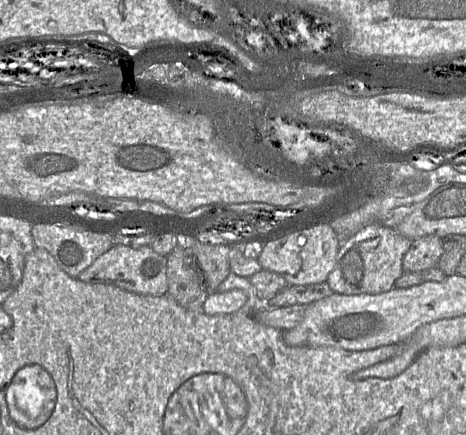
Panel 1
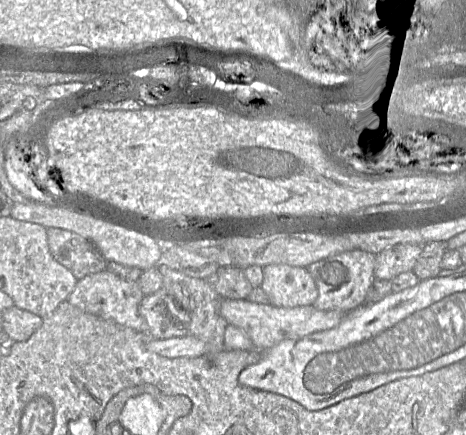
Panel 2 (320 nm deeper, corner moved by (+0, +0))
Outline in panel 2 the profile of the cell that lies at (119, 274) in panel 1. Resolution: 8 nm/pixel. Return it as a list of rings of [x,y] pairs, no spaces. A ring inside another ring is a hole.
[[[104,270],[89,274],[78,280],[67,301],[73,306],[119,325],[128,327],[138,333],[145,333],[147,323],[139,313],[139,305],[144,298],[137,281],[126,281]]]

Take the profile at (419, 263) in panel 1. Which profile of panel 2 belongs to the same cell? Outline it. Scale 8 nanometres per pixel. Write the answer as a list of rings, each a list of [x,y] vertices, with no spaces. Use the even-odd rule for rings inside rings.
[[[397,244],[375,255],[374,279],[392,280],[401,273],[412,271],[422,252],[422,245]]]

